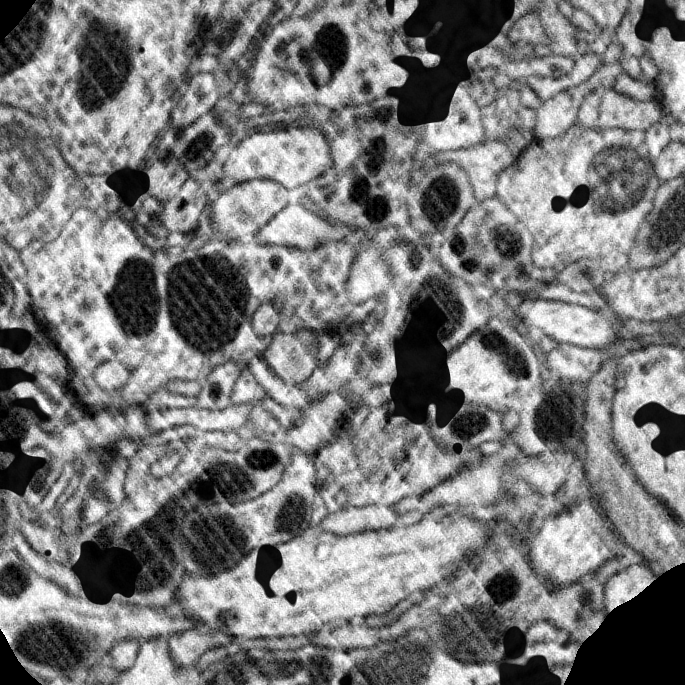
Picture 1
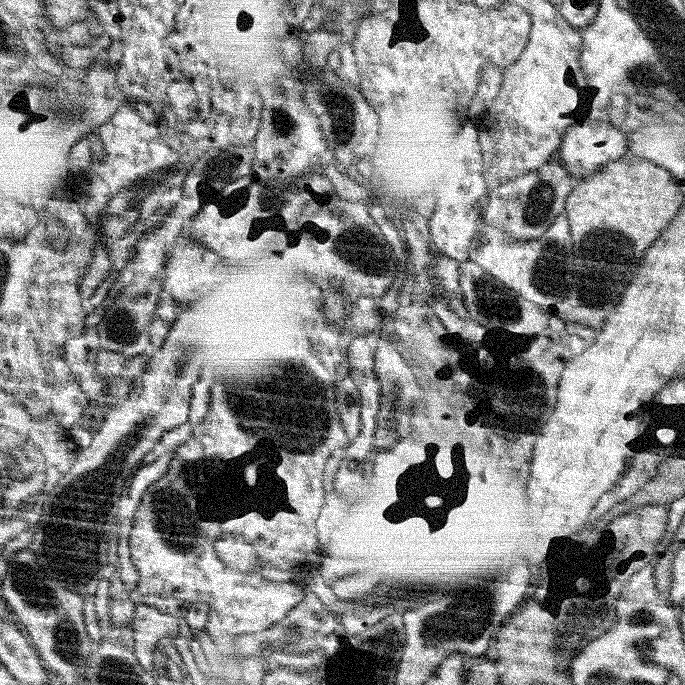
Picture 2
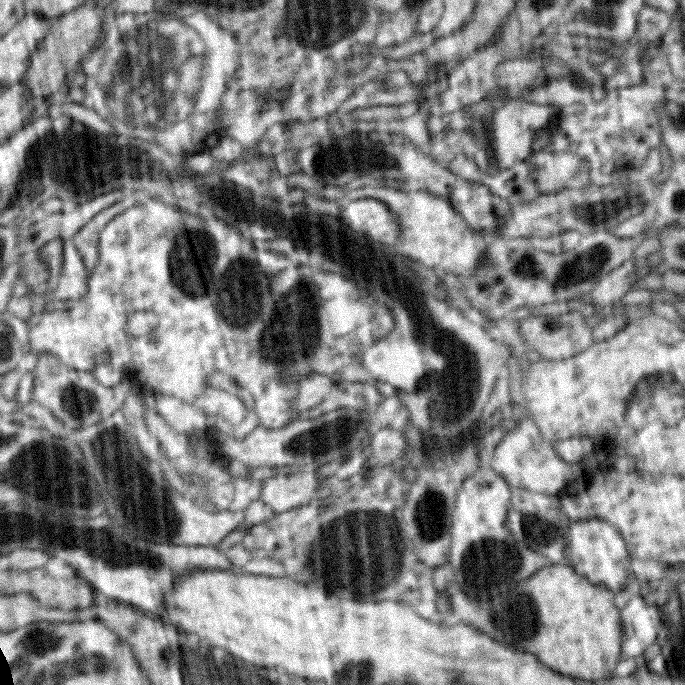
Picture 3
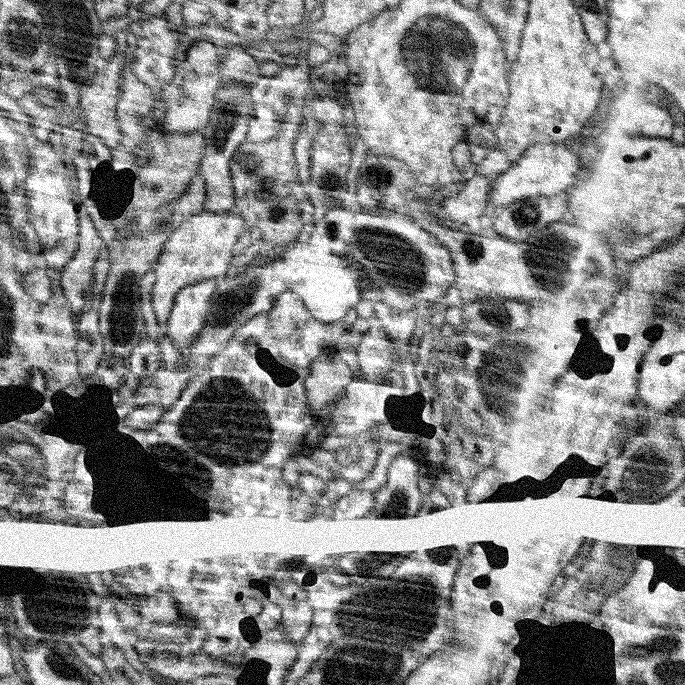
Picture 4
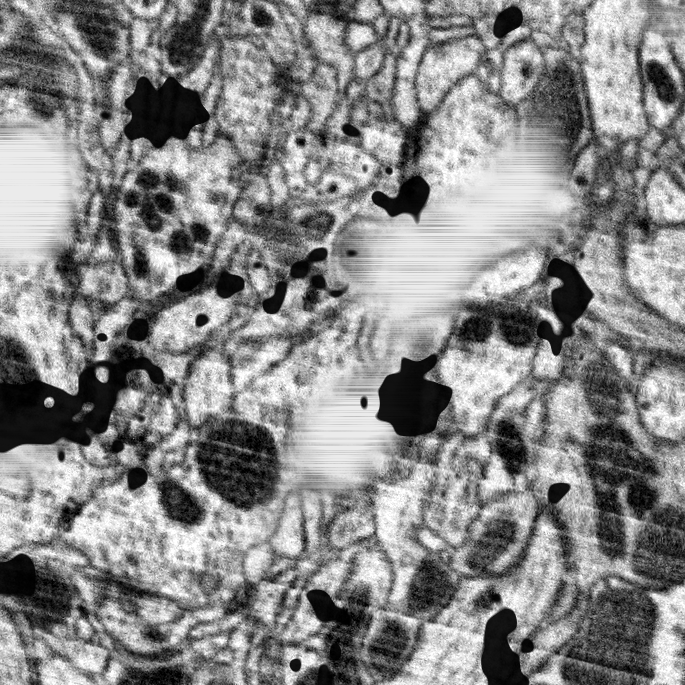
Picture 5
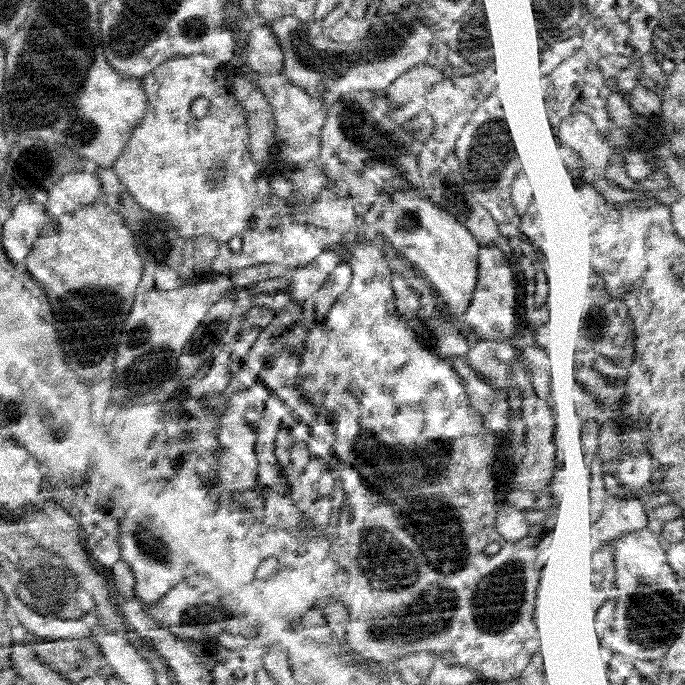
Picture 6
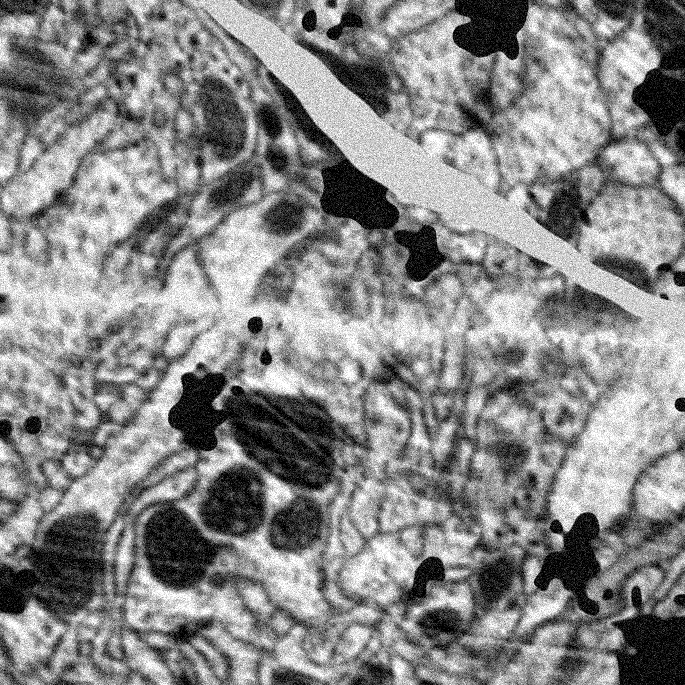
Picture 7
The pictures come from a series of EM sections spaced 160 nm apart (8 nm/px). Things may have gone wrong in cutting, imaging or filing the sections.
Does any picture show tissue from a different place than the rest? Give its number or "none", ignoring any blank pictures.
none

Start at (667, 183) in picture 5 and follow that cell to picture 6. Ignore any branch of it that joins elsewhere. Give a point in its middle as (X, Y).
(28, 217)

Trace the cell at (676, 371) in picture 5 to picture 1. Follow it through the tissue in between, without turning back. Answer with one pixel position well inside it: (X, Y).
(572, 543)

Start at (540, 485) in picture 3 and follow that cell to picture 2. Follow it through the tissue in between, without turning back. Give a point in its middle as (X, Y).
(455, 221)

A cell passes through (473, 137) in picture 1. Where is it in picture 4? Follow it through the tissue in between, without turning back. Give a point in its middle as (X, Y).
(264, 126)

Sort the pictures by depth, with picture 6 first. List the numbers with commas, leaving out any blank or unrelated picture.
6, 7, 2, 3, 4, 1, 5

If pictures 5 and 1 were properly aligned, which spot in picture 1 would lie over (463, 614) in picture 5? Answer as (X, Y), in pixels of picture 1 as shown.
(291, 559)

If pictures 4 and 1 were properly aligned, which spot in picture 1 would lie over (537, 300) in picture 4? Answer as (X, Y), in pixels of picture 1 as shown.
(519, 422)

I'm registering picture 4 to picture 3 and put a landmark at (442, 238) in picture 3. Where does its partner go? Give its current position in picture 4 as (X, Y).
(223, 225)

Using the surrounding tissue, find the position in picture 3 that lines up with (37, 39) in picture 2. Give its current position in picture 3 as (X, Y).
(584, 8)

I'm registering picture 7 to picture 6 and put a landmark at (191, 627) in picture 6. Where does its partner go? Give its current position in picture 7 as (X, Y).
(467, 637)

